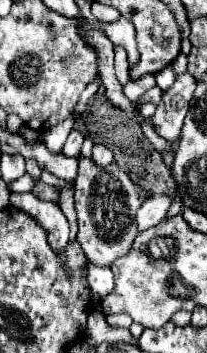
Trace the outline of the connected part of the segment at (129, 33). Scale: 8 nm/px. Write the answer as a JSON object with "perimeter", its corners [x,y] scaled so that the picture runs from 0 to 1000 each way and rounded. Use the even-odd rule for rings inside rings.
{"perimeter":[[[580,45],[570,57],[551,57],[531,68],[502,68],[493,91],[502,91],[502,102],[531,108],[531,119],[551,130],[580,127],[599,133],[599,142],[618,147],[618,176],[628,181],[647,181],[647,170],[667,170],[652,82],[628,57],[609,57],[609,51]]]}

